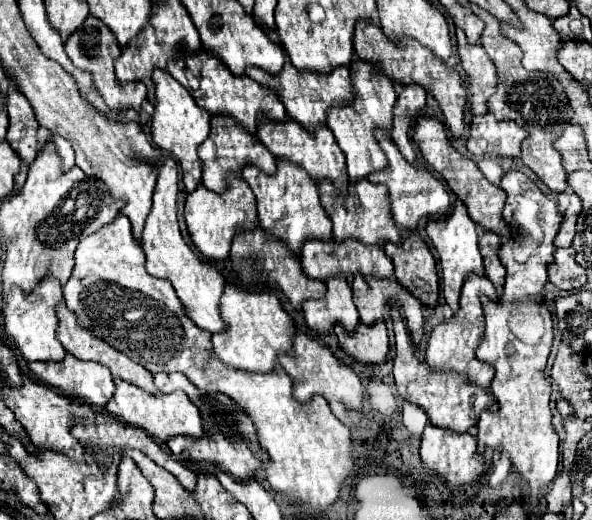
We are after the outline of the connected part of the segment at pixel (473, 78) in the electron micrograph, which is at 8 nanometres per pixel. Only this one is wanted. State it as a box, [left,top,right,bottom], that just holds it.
[457,30,497,116]

